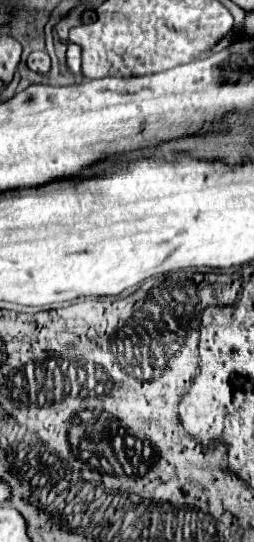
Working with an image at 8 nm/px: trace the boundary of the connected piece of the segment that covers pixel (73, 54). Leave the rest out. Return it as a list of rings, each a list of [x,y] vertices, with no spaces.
[[[73,43],[67,49],[67,67],[69,67],[69,71],[73,75],[79,73],[79,67],[81,67],[81,49],[77,45],[73,45]]]

